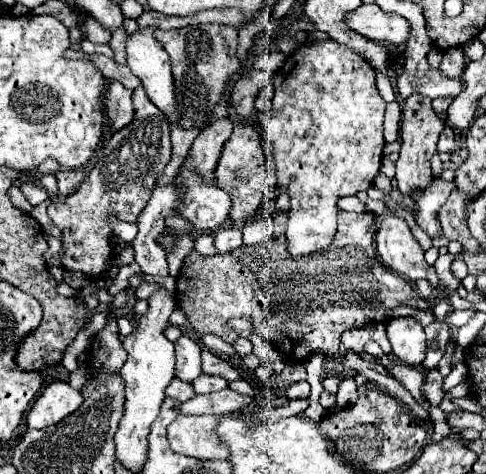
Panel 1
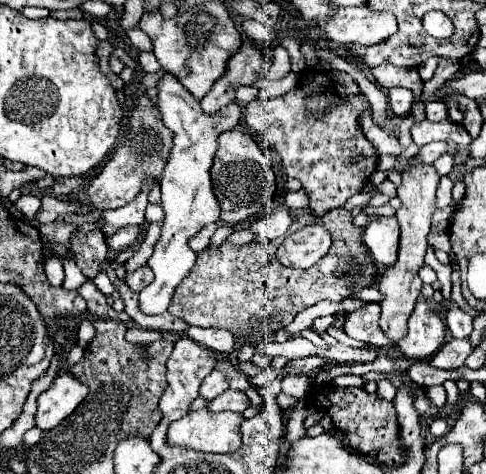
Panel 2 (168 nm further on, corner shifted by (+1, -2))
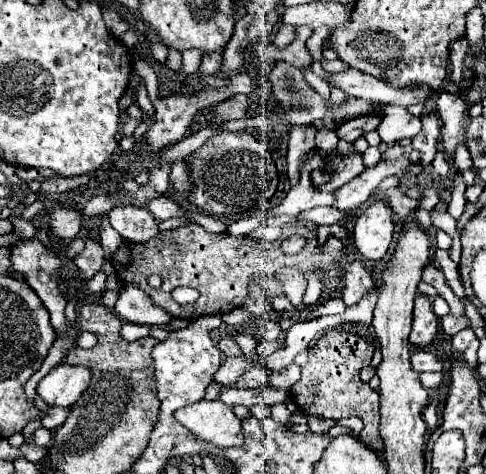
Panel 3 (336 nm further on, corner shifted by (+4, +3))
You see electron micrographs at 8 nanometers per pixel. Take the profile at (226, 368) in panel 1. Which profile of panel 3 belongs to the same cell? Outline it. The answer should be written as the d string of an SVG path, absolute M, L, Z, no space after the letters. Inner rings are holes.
M253 368L249 372L245 372L243 376L239 376L239 380L235 382L235 388L259 388L259 386L267 386L269 384L269 374L265 368Z

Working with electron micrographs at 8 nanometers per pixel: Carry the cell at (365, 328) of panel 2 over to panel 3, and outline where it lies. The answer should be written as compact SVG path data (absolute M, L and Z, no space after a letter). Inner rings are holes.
M355 258L347 268L343 270L343 288L341 288L341 298L347 306L359 302L371 288L373 288L373 278L361 258Z

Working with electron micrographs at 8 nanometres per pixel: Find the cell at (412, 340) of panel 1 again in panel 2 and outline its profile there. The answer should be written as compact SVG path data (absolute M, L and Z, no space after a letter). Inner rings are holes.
M420 299L408 319L406 335L398 341L398 349L408 359L426 361L444 343L444 335L446 327L442 317L436 315L424 299Z

